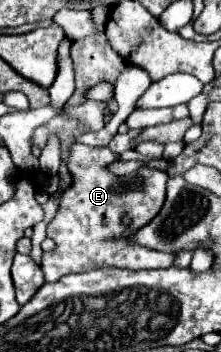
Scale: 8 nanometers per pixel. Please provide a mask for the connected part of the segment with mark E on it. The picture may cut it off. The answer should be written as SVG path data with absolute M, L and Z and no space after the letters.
M75 144L71 148L69 156L69 172L73 174L73 182L69 190L61 196L59 210L51 224L47 226L47 236L55 242L53 252L43 252L41 270L47 282L57 282L61 276L71 272L89 272L93 268L127 268L127 270L143 270L143 268L169 268L173 266L175 252L157 252L151 248L141 248L139 244L129 244L125 236L131 236L137 232L137 228L143 228L157 212L161 210L161 204L165 202L165 184L169 180L167 172L157 172L153 168L139 168L137 172L129 176L113 176L107 166L111 162L119 160L119 154L107 150L107 148L93 148L85 144Z

